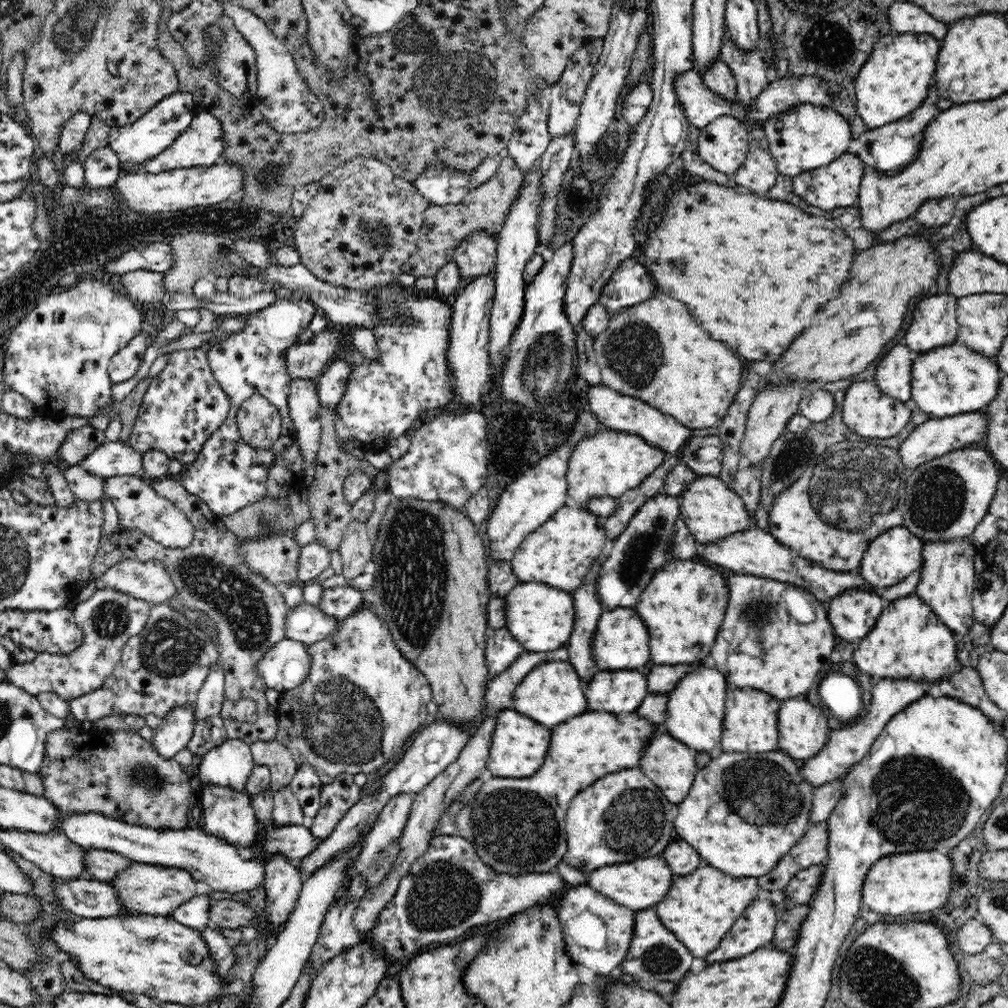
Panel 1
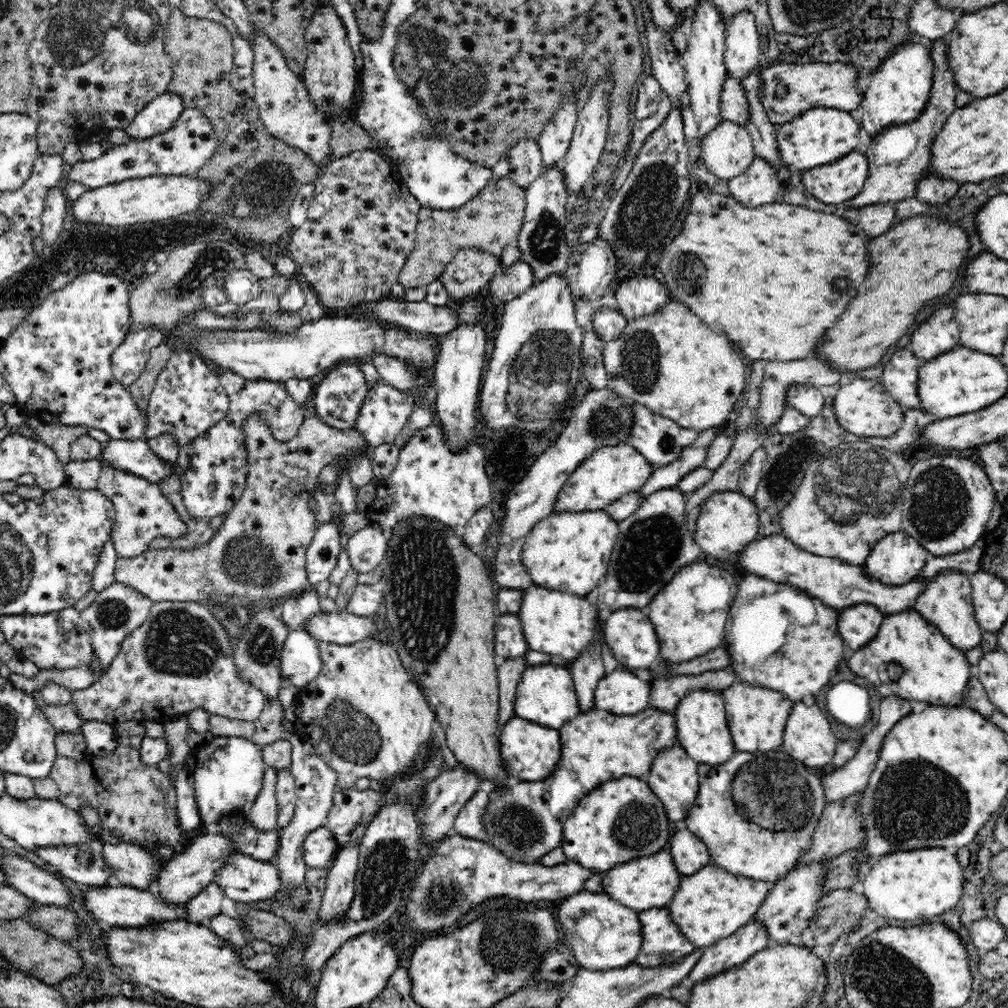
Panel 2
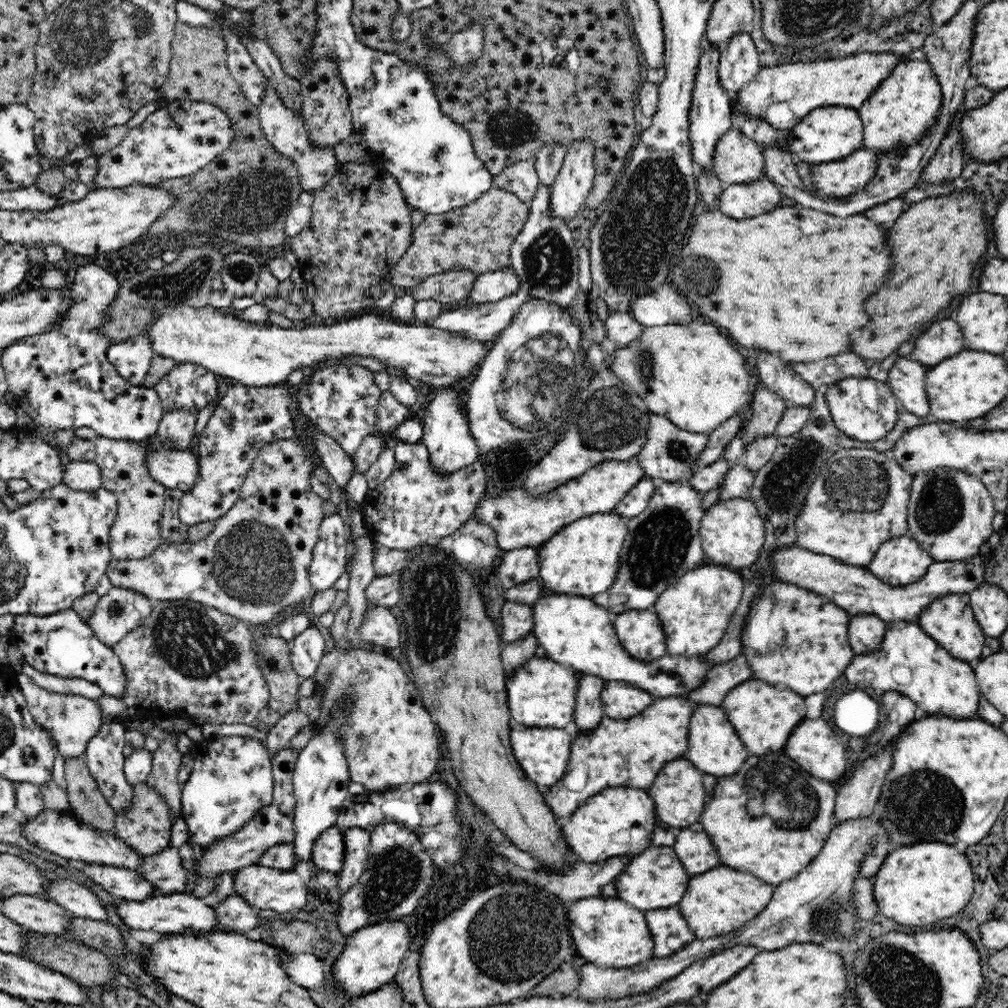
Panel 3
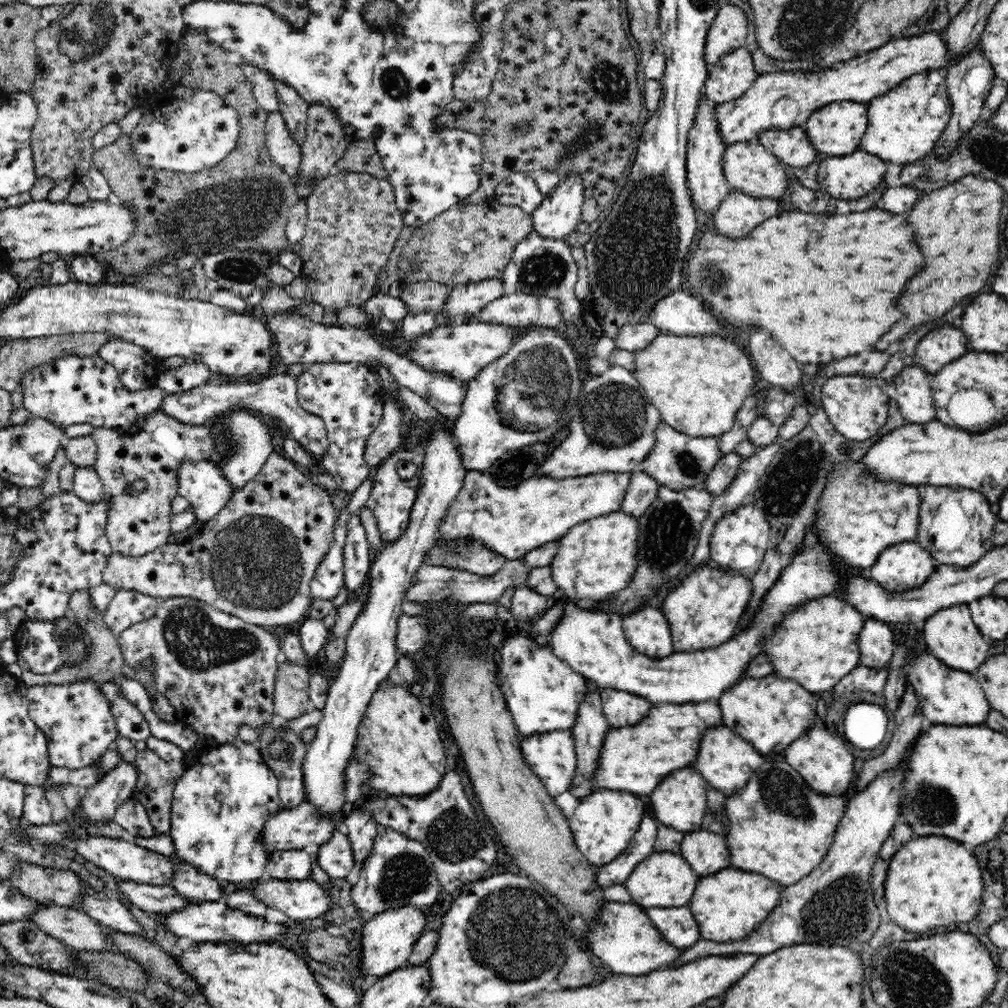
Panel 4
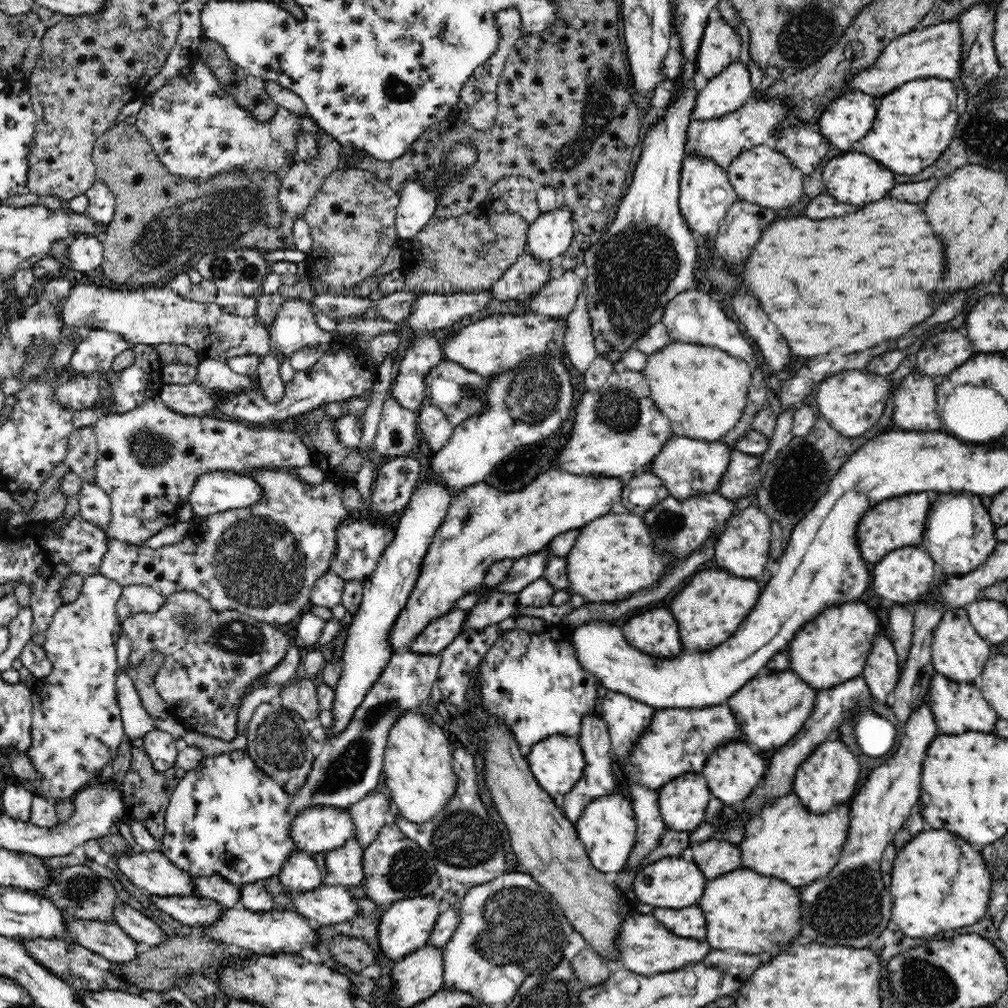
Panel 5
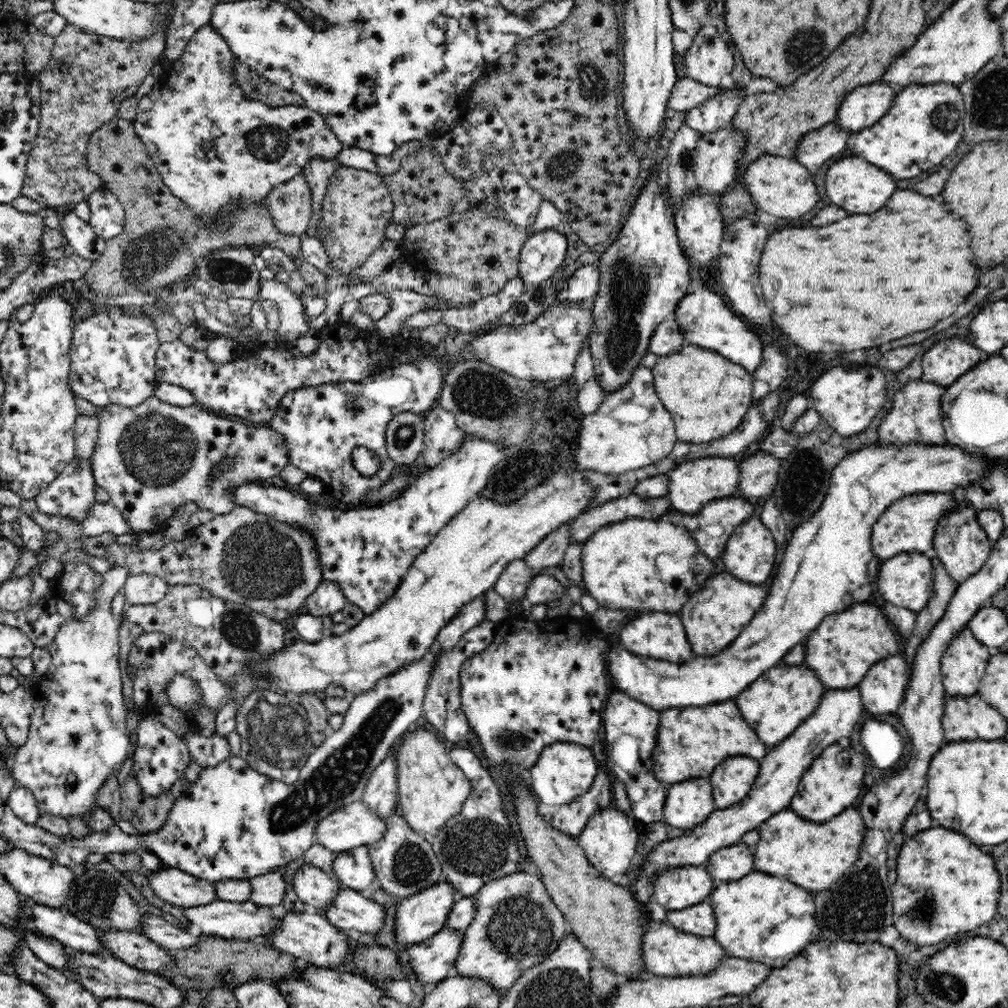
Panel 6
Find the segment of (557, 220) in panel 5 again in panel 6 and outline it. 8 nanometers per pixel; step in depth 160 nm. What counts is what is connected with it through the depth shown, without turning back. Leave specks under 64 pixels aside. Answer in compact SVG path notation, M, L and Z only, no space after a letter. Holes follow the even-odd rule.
M556 228L529 234L519 254L519 277L525 288L539 292L540 286L562 266L567 238Z

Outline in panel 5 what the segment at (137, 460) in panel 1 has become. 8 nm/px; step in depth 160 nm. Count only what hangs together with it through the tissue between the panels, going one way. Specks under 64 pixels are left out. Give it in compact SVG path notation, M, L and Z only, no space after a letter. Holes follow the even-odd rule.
M229 470L201 473L188 496L194 512L192 523L200 523L232 508L248 508L260 498L260 485L251 476Z

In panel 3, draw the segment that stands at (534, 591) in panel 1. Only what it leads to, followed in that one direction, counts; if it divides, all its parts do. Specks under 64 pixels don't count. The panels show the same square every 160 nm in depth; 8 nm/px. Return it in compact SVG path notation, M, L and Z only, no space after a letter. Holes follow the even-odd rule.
M543 593L532 605L532 632L538 644L544 647L547 657L554 662L582 670L584 674L592 672L604 680L624 680L642 688L658 698L666 696L686 697L690 690L702 686L708 670L714 665L702 660L704 656L664 656L654 662L640 662L624 652L618 636L612 628L612 616L604 607L600 608L588 598L578 598L570 594L546 595Z

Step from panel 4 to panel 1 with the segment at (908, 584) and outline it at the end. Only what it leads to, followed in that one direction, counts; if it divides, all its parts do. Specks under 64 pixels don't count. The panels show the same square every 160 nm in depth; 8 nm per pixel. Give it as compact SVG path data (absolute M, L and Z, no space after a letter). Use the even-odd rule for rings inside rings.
M903 525L888 529L886 532L879 534L864 552L859 574L862 574L864 582L884 590L889 586L894 586L910 576L914 570L921 568L922 548L924 542L910 532Z

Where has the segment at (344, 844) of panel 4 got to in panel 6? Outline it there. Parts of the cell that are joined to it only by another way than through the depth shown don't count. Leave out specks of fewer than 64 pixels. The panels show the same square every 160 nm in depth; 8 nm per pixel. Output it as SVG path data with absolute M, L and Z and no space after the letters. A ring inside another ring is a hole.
M366 846L338 853L332 872L338 877L342 887L356 892L366 890L375 879L375 871Z

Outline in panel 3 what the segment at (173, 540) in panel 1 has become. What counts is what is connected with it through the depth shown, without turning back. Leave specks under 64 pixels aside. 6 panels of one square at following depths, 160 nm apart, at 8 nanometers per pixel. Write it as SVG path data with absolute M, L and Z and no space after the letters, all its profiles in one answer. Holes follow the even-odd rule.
M156 434L142 442L112 440L98 435L93 442L96 448L95 463L100 467L102 477L101 487L116 494L117 500L117 516L109 531L111 556L118 560L140 560L162 544L160 532L165 502L165 486L148 474L146 453L149 449L170 449L157 442Z

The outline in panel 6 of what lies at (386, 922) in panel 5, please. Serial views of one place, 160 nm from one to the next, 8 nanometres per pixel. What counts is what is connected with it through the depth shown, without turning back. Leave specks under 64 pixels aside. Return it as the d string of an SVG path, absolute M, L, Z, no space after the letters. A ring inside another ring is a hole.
M440 882L414 896L404 898L396 908L395 935L399 943L414 946L432 938L445 928L448 914L458 900L458 893L448 882Z

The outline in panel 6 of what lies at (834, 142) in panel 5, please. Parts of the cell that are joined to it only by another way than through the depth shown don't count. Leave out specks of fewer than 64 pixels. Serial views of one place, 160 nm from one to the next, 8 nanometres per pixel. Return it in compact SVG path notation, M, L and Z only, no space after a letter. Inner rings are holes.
M880 80L875 83L862 85L856 87L849 95L846 95L838 113L836 114L836 127L840 127L840 131L850 131L851 133L857 132L870 128L876 121L880 120L884 116L892 102L898 93L899 89L895 86L889 85L888 83L880 83Z

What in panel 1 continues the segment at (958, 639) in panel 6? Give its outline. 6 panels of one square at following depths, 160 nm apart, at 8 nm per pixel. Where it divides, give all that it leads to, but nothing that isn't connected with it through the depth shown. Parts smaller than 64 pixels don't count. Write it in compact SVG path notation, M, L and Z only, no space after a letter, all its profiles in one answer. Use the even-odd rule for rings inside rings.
M970 538L960 540L928 540L922 548L921 575L915 593L936 613L953 633L966 636L976 621L971 603L976 580L974 566L977 547Z

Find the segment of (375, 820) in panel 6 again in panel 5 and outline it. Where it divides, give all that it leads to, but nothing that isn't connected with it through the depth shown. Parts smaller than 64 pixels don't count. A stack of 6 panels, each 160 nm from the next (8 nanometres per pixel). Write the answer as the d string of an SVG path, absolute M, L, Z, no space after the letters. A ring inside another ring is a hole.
M331 806L304 808L288 828L288 836L300 851L330 852L356 837L348 809Z

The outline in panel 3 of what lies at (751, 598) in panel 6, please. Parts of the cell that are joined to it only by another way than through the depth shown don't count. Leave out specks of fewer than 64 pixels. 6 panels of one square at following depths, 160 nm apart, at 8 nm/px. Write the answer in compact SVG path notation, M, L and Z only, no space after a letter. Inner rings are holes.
M701 564L684 574L666 592L661 592L654 610L664 624L668 652L686 656L704 656L710 652L726 634L732 614L740 604L740 594L744 594L744 580L740 578L740 571L730 572L726 567L716 564Z

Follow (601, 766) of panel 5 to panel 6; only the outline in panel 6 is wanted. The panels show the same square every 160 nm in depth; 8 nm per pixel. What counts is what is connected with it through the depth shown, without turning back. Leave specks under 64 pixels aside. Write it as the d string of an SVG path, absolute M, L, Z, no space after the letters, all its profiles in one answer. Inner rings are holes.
M598 767L596 778L588 792L578 796L574 801L560 806L549 822L560 832L566 832L575 838L580 836L582 828L596 812L612 805L612 785L612 774L606 767Z

